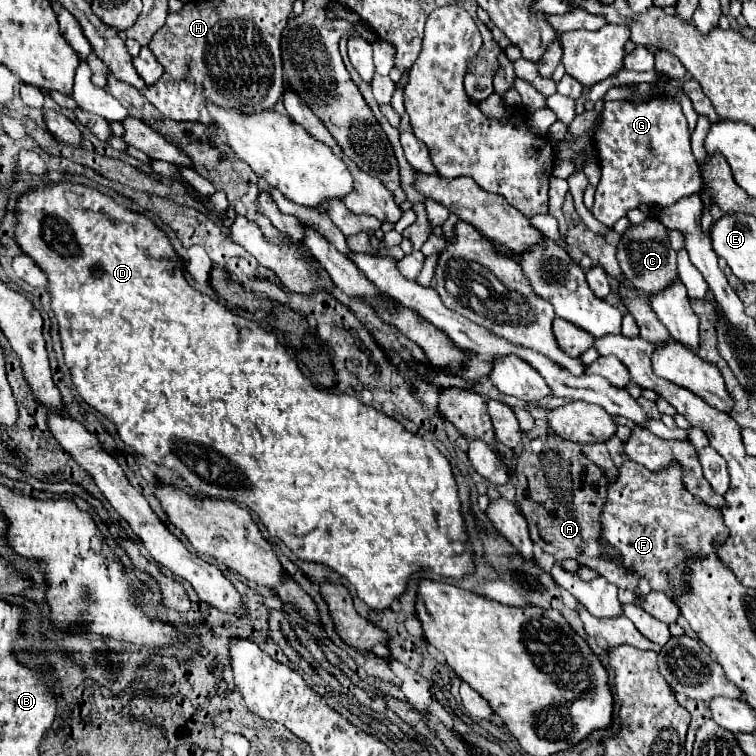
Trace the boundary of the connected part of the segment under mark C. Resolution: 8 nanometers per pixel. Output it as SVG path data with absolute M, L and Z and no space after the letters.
M648 218L644 224L632 226L632 230L626 232L620 238L620 242L618 242L618 262L620 262L624 278L630 276L630 284L646 296L658 294L666 286L670 286L670 282L678 280L676 252L670 248L666 228L658 220L652 220L652 218Z

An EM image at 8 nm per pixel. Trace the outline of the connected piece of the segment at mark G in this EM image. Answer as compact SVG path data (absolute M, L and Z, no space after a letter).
M652 96L650 102L606 102L604 110L600 112L600 122L594 130L594 150L598 152L598 164L602 168L602 178L596 186L594 194L594 206L592 216L606 224L614 226L626 212L638 208L640 204L656 206L656 208L668 208L680 198L692 196L702 190L702 172L694 160L694 154L690 150L690 134L688 124L682 114L680 104L672 96Z

